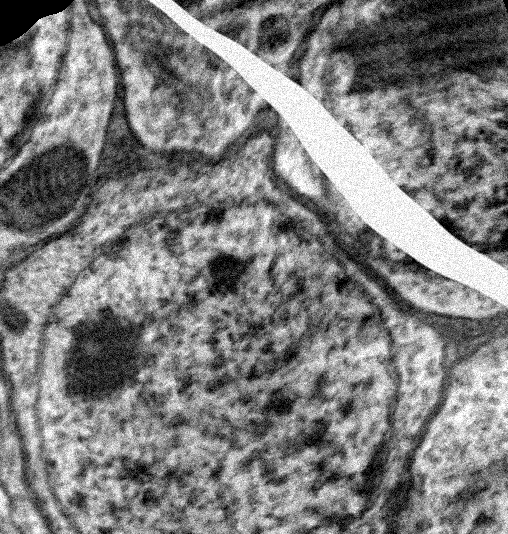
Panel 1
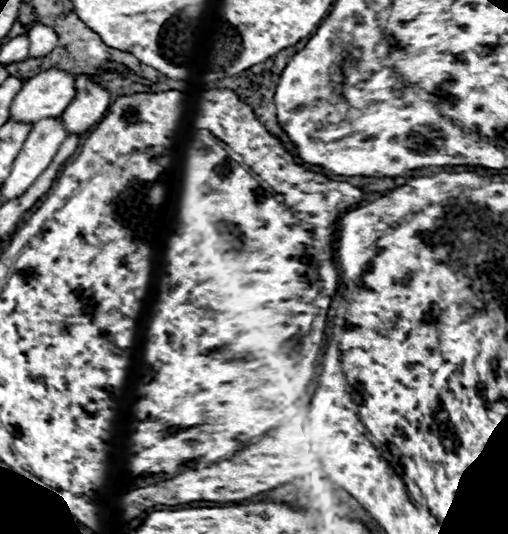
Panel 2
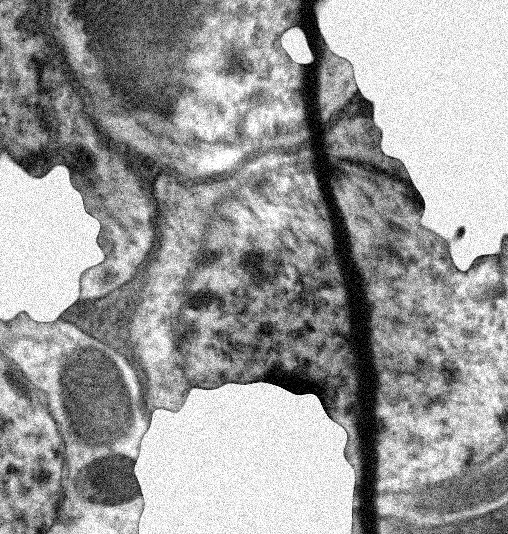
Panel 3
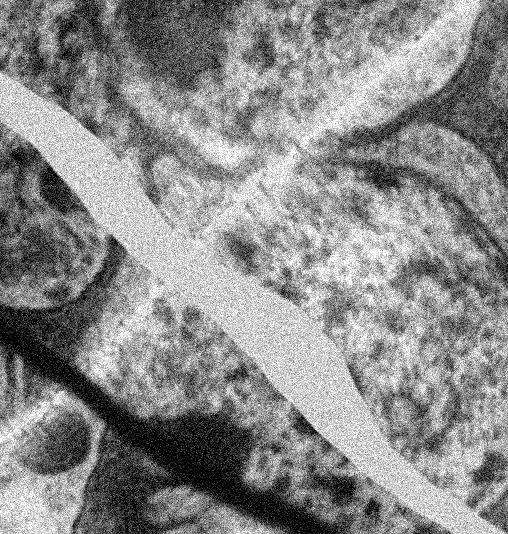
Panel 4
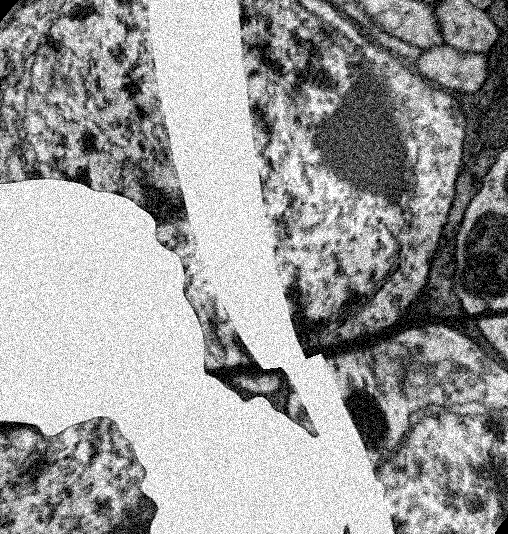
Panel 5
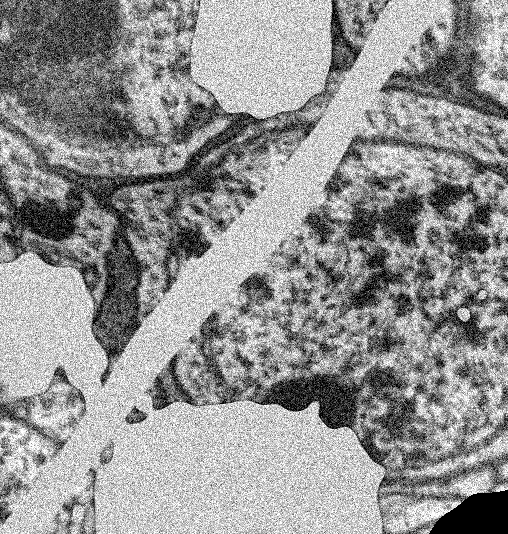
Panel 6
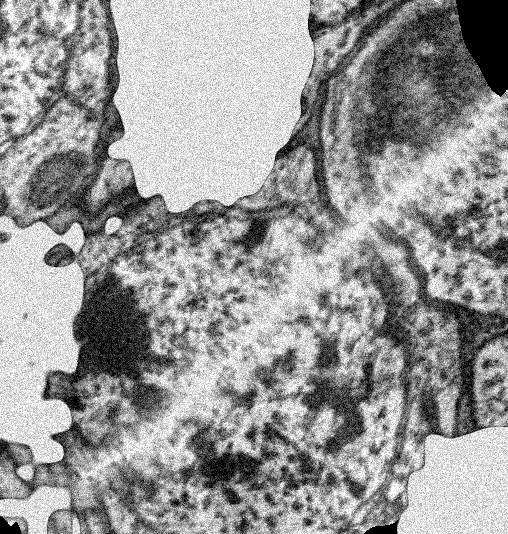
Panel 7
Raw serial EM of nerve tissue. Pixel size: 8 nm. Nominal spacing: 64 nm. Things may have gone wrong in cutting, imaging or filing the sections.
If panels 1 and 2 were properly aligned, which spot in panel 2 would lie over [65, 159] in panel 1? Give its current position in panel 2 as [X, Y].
[230, 38]

